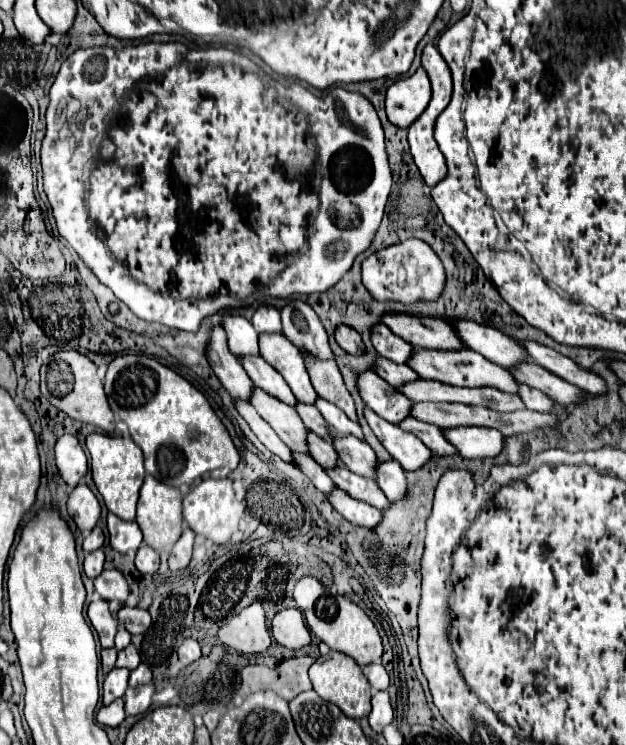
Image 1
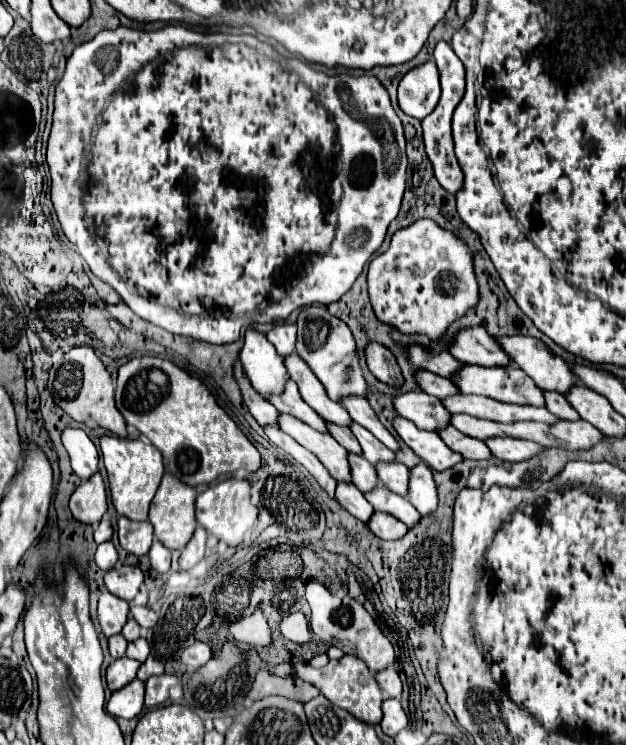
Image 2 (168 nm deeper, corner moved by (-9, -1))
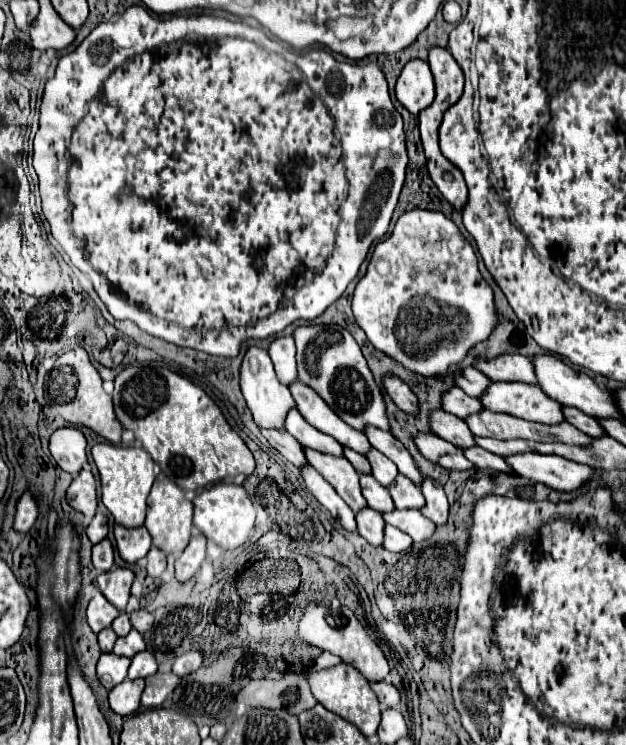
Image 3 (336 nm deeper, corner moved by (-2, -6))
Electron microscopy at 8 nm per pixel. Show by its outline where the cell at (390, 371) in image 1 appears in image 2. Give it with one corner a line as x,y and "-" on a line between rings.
422,371
416,375
416,381
420,383
422,391
428,393
428,395
434,395
438,399
448,399
452,395
458,395
460,389
446,377
440,377
436,373
430,373
430,371

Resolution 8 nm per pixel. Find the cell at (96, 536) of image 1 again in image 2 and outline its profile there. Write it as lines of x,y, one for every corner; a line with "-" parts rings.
104,517
100,523
98,523
98,527
94,529
94,541
96,543
104,543
104,541
110,541
112,539
112,525
110,525
110,519
108,517

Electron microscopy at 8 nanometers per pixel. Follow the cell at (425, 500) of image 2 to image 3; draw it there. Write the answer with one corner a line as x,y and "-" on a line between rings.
423,478
419,488
421,488
423,496
425,496
425,506
421,508
425,518
435,522
437,526
445,524
447,516
449,516
449,502
445,498
443,486
433,478

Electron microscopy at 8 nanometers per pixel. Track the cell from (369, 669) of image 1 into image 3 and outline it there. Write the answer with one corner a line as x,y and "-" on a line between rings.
387,680
371,682
371,688
373,688
373,692
377,694
381,706
391,706
391,708
395,708
395,706
399,704
399,692
397,692
397,688
395,688
391,682
387,682

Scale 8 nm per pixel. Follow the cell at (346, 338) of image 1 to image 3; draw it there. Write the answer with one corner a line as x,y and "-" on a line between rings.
385,374
383,376
383,380
381,380
381,384
383,384
383,390
387,392
387,396
401,408
401,410
411,410
411,412
415,412
417,410
417,398
415,398
415,394
411,392
411,388
403,382
403,380
399,380
397,376
393,376
393,374

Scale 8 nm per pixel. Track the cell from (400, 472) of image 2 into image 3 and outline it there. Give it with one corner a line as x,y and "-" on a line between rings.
403,474
397,476
397,482
389,486
389,494
395,502
395,508
421,508
425,504
425,498
413,482
409,482

